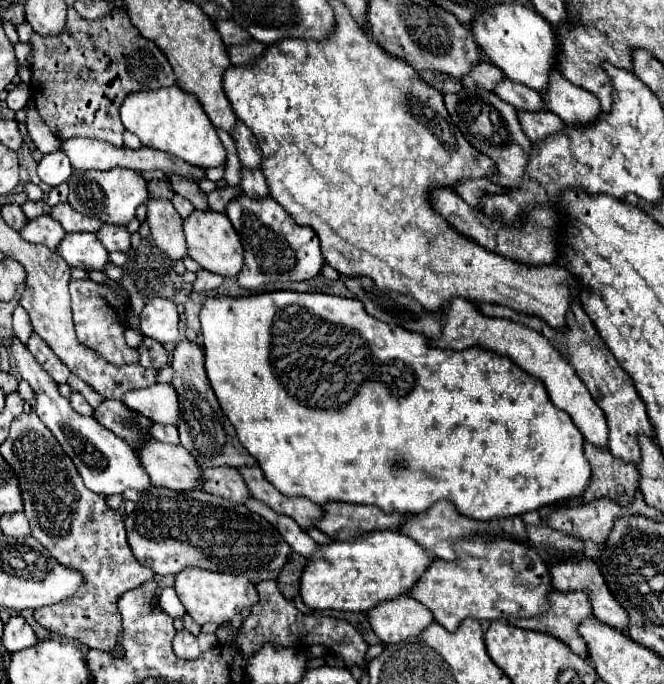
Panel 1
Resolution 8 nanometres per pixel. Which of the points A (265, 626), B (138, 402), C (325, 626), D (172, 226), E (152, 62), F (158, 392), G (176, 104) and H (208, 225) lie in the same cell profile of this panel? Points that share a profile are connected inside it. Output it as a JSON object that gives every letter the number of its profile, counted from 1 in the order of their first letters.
{"A":1,"B":2,"C":1,"D":3,"E":4,"F":2,"G":5,"H":6}

